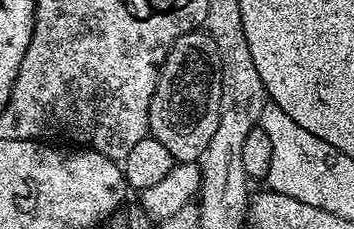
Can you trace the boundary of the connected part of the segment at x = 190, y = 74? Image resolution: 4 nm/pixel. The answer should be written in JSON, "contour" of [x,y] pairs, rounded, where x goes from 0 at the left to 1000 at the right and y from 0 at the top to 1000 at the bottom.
{"contour":[[[579,131],[534,135],[508,157],[469,227],[441,354],[441,389],[424,445],[421,585],[475,668],[486,668],[494,703],[508,712],[559,712],[576,651],[588,651],[588,616],[610,585],[610,546],[621,546],[621,231],[610,214],[610,179]]]}

